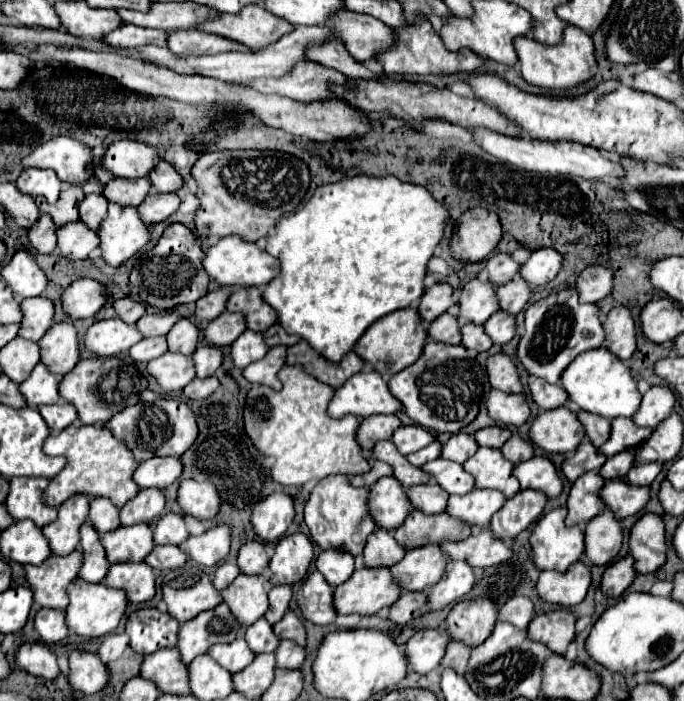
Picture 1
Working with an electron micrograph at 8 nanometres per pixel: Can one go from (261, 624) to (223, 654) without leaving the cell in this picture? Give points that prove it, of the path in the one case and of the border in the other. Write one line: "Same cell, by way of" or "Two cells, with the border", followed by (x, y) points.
Two cells, with the border (242, 633), (245, 638), (245, 641), (247, 642), (247, 645), (249, 646), (249, 649), (253, 651), (253, 653), (256, 656)

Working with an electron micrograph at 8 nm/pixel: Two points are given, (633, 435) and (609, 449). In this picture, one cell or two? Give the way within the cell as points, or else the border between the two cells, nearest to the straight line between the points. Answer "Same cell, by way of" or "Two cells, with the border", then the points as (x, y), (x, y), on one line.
Same cell, by way of (619, 433)

